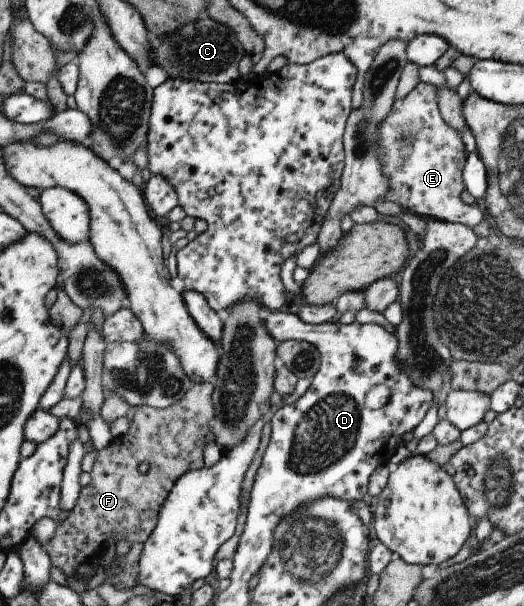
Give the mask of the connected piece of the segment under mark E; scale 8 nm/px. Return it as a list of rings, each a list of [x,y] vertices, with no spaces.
[[[419,81],[411,92],[395,100],[389,114],[379,124],[378,138],[381,144],[383,170],[389,180],[389,196],[385,196],[388,201],[425,219],[459,223],[471,229],[482,222],[485,216],[482,207],[464,204],[460,198],[461,192],[464,191],[462,171],[467,153],[463,149],[463,142],[457,130],[447,126],[441,119],[437,105],[437,86]]]

